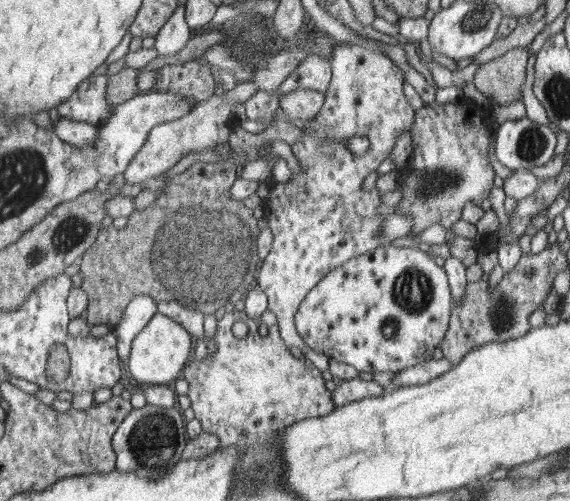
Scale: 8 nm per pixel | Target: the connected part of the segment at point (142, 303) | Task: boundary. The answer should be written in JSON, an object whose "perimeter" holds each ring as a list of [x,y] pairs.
{"perimeter":[[[151,294],[135,297],[125,309],[121,321],[112,328],[117,337],[117,353],[120,353],[121,357],[128,357],[135,335],[149,323],[157,311],[157,301]]]}

